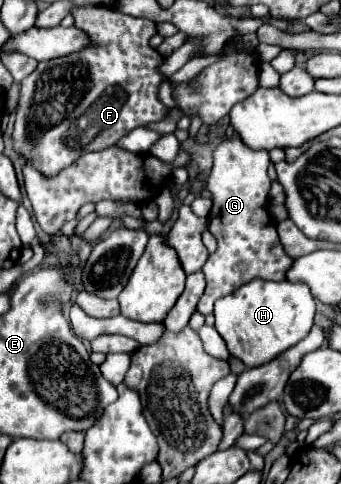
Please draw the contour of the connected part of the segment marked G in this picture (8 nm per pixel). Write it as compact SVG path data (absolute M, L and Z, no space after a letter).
M236 134L224 138L214 150L214 164L206 178L206 188L214 196L214 204L210 210L210 232L218 240L218 250L210 254L202 272L206 274L206 290L198 302L198 312L208 316L212 306L218 298L228 296L238 286L254 280L286 280L286 272L294 264L284 252L280 244L276 222L270 220L268 212L268 192L270 192L270 178L268 178L270 156L268 150L252 150L246 146Z

